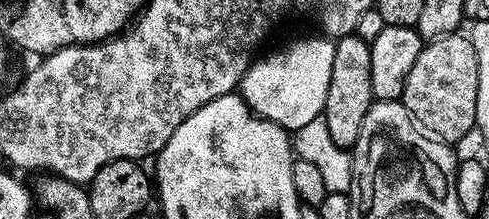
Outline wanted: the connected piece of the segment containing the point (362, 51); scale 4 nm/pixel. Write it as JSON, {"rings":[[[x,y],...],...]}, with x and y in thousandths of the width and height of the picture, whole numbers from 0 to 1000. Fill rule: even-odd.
{"rings":[[[728,151],[708,155],[683,192],[683,288],[679,365],[671,384],[663,534],[671,566],[671,607],[691,667],[720,676],[730,658],[744,530],[753,530],[757,489],[769,452],[761,420],[761,274],[757,196],[736,183]]]}

